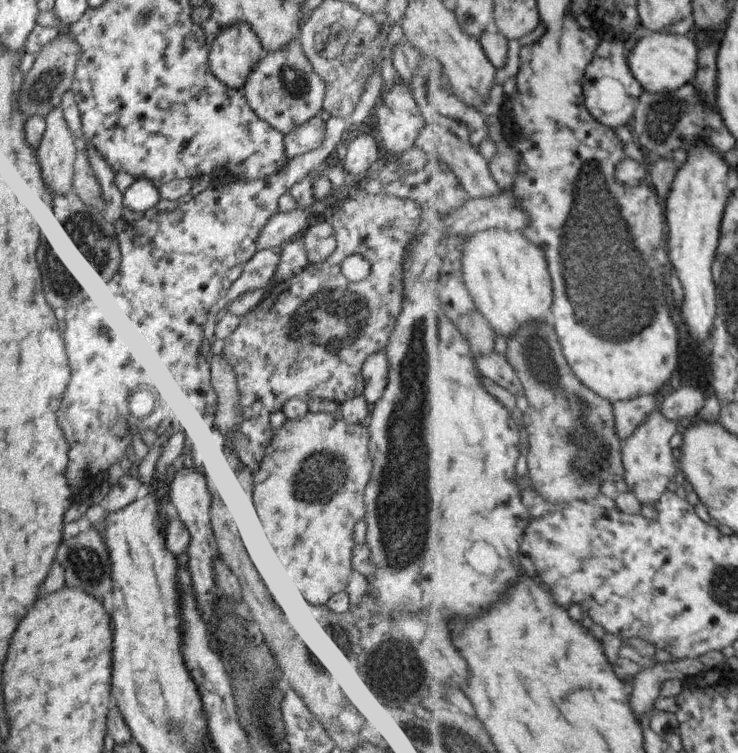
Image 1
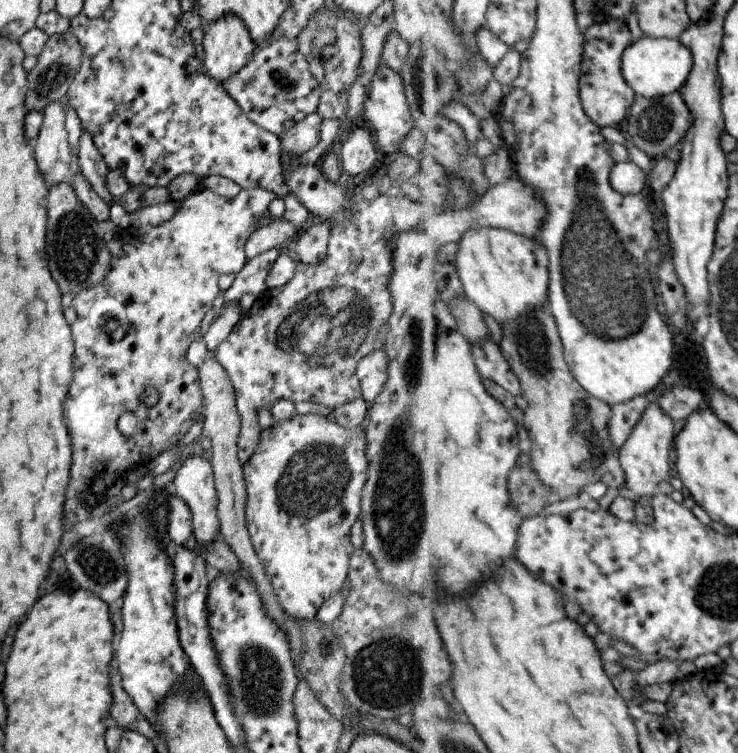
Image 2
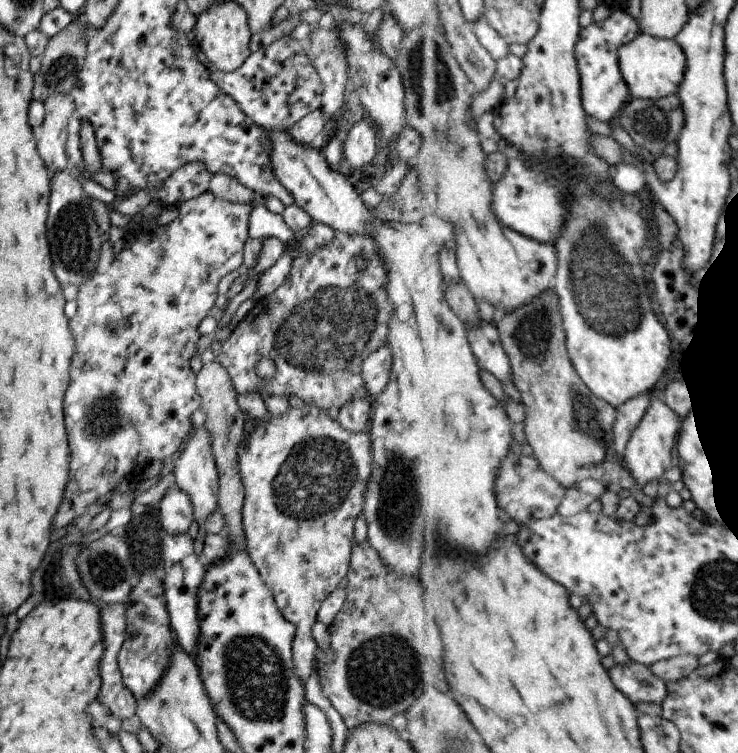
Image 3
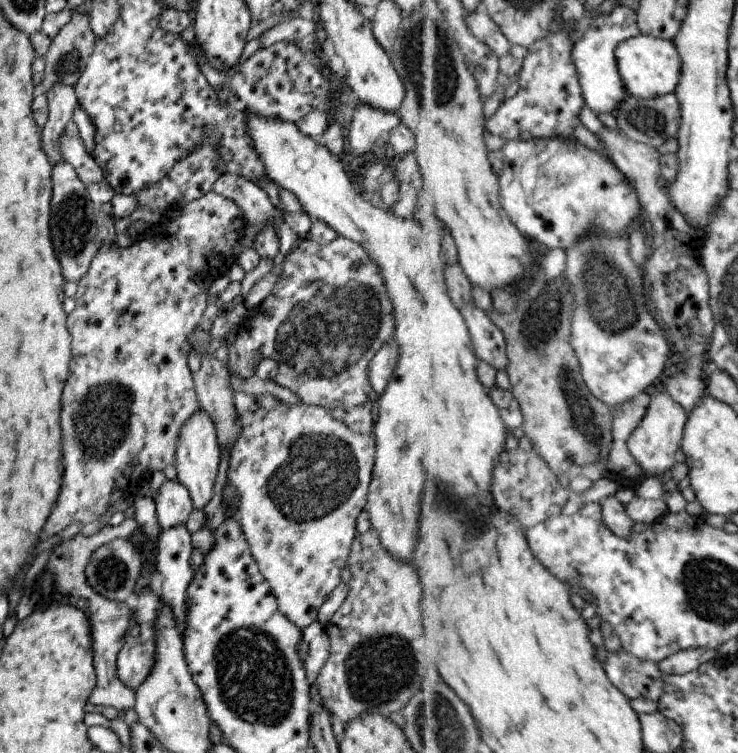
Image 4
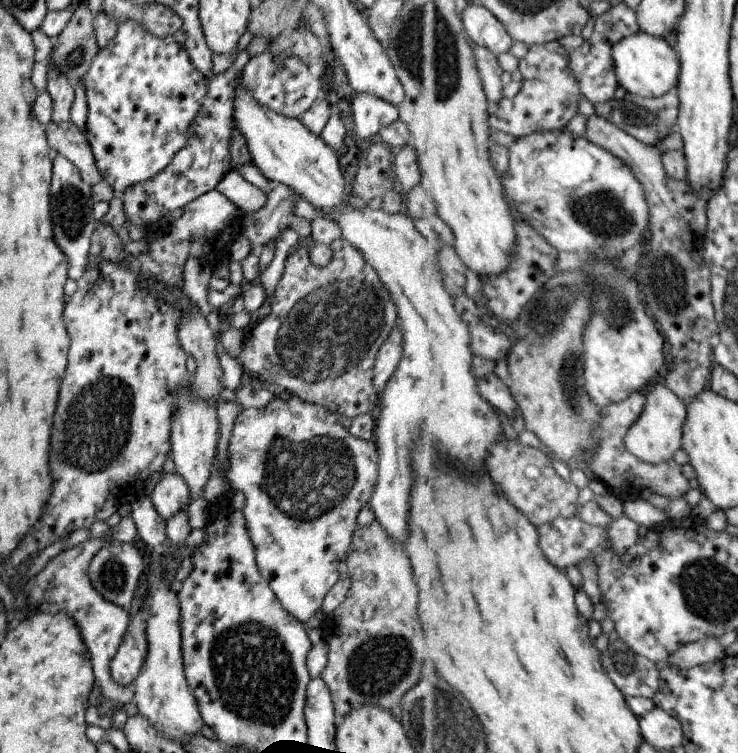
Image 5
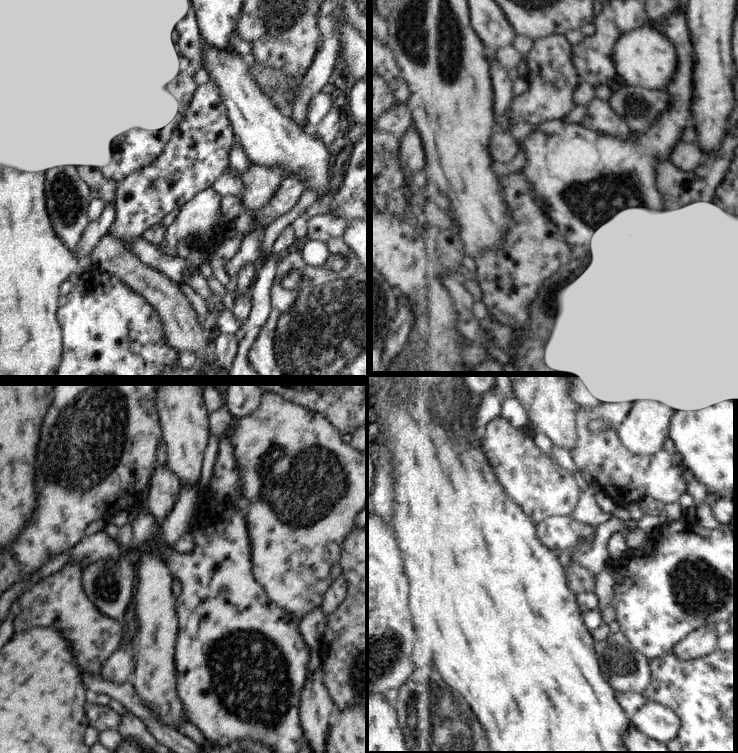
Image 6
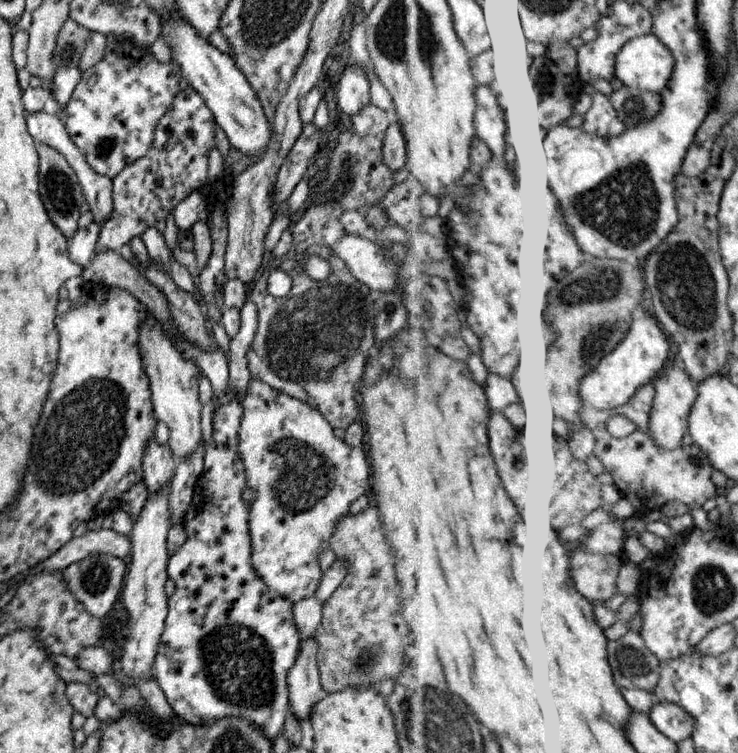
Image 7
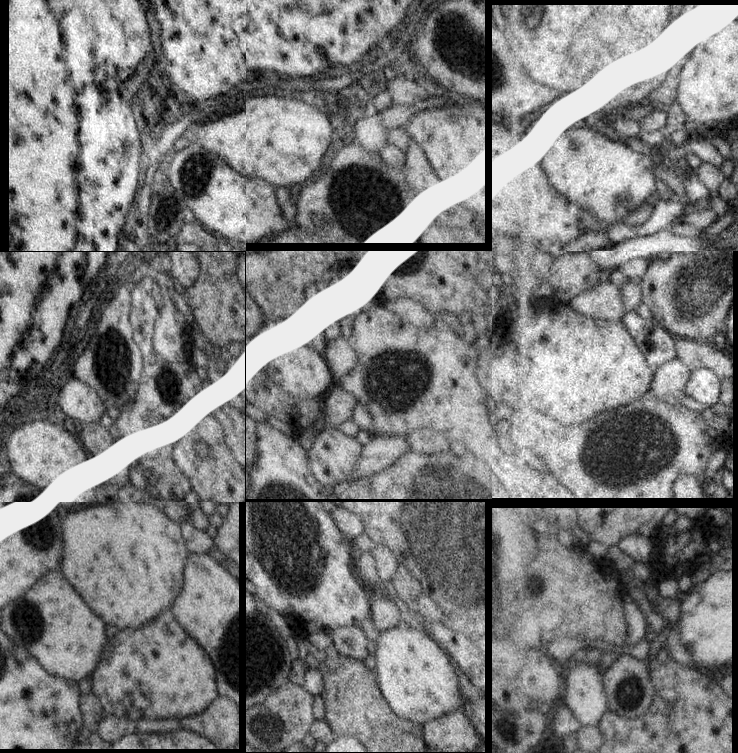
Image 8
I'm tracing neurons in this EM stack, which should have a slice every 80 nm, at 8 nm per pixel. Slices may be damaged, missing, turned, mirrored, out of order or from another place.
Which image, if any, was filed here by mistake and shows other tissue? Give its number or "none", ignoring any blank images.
8

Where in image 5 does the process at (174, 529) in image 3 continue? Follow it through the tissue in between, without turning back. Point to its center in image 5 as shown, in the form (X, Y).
(171, 494)

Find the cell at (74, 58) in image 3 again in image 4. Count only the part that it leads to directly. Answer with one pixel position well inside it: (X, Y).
(70, 49)

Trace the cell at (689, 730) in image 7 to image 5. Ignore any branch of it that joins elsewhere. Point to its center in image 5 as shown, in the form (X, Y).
(662, 730)

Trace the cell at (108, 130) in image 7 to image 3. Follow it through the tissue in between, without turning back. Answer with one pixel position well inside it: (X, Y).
(153, 108)

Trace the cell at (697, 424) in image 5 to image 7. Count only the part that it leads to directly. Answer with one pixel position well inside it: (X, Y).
(727, 422)

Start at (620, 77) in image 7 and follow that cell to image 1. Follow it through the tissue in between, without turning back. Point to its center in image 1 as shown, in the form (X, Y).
(663, 63)

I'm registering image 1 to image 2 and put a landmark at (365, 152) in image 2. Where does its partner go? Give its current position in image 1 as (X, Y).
(371, 148)

